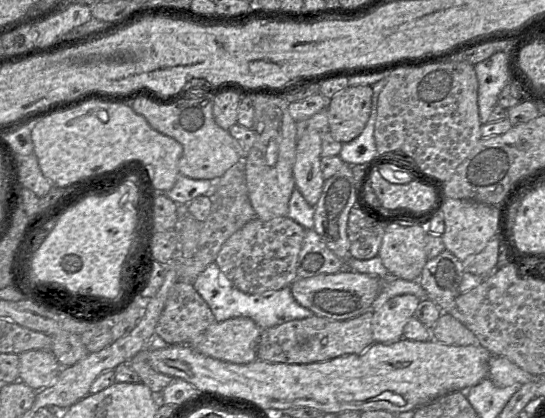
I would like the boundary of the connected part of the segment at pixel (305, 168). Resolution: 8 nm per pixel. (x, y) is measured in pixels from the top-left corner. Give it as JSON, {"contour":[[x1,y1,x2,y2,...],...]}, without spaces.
{"contour":[[311,132,298,139,293,176,296,188,313,207,322,194,325,179,321,171,321,132]]}

